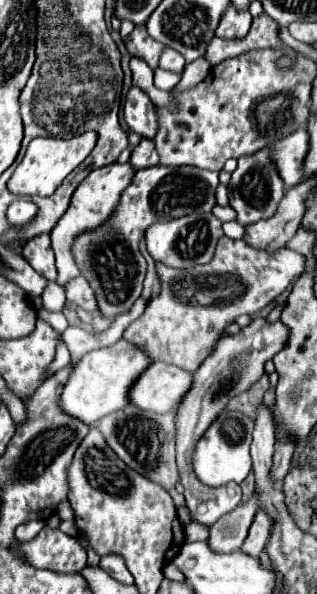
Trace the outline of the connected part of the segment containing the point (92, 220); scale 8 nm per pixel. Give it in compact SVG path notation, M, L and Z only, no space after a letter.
M111 163L107 167L99 167L93 173L89 173L79 187L75 189L73 197L71 197L71 205L65 211L65 215L57 221L57 225L51 231L51 241L53 241L53 251L57 257L57 283L63 287L67 281L70 281L81 275L79 269L71 253L71 245L75 241L75 237L79 237L79 233L97 229L99 225L103 225L103 221L109 221L113 211L119 205L119 197L123 195L123 189L127 189L127 185L131 185L131 177L135 169L131 169L129 163Z

